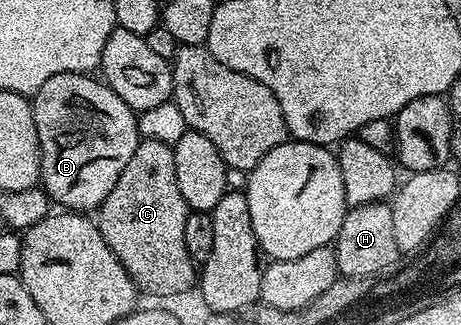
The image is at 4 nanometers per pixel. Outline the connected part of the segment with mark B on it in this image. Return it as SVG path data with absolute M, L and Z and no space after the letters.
M56 73L56 77L48 77L48 81L44 81L44 85L40 85L40 89L32 97L36 133L40 137L40 149L42 150L42 178L40 186L49 196L51 204L57 205L67 212L90 213L101 207L104 197L108 197L108 193L112 193L112 185L116 185L116 177L120 177L120 173L124 173L124 165L128 165L132 153L136 153L136 145L140 142L138 115L136 112L128 104L125 104L105 81L97 79L97 83L93 79L94 77L90 73L85 75L81 75L80 73Z

